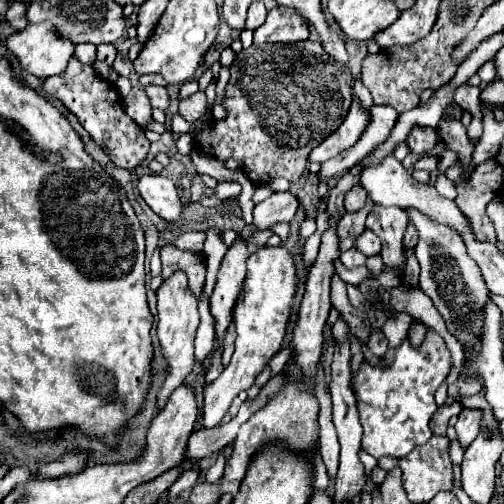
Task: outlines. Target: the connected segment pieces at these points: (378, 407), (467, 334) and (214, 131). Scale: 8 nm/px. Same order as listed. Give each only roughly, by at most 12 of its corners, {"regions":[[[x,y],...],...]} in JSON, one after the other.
{"regions":[[[428,339],[350,379],[376,459],[432,437],[450,351]],[[412,207],[422,291],[460,343],[488,301],[454,229]],[[320,43],[242,49],[198,147],[298,181],[352,103]]]}

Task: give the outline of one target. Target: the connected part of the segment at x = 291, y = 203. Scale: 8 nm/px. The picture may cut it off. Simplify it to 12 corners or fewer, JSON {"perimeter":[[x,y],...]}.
{"perimeter":[[272,193],[254,207],[252,225],[270,229],[290,223],[300,199]]}

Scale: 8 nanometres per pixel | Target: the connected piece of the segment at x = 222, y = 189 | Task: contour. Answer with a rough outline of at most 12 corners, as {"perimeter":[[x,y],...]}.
{"perimeter":[[236,182],[218,183],[213,195],[224,201],[238,196],[241,186]]}

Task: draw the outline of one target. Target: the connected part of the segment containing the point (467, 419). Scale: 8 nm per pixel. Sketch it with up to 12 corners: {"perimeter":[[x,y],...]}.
{"perimeter":[[462,409],[456,433],[462,447],[476,439],[484,411]]}

